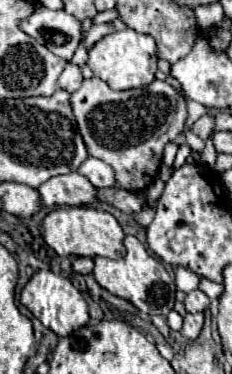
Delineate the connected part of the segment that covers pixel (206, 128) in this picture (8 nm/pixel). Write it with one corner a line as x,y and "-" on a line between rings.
205,114
205,116
201,116
195,124
193,124
193,134
197,134
201,140
207,140
207,138
211,138
211,134
215,132
215,118
213,116
209,116
209,114

